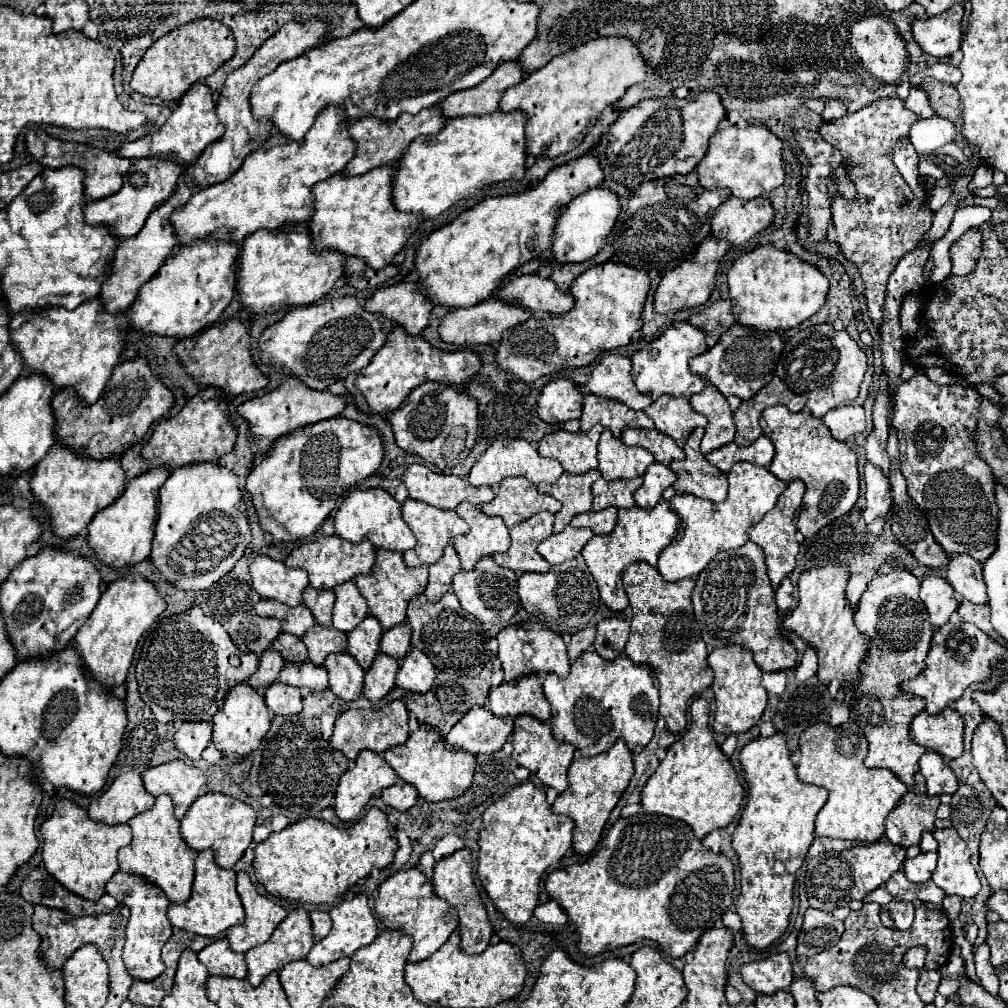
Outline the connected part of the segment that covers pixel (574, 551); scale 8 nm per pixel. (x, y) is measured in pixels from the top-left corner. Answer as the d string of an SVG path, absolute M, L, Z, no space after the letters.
M567 525L559 535L551 535L545 541L539 543L539 553L543 559L547 559L551 565L559 565L567 559L573 559L581 553L583 545L593 537L591 529L575 529Z

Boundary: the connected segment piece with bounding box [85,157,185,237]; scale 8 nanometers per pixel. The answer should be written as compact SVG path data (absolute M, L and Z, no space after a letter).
M145 157L145 159L137 159L119 193L113 193L109 197L97 199L97 201L89 201L85 207L85 221L87 223L105 223L109 225L117 237L131 237L137 235L147 219L147 215L157 209L163 201L167 201L175 187L177 187L177 179L179 175L185 171L183 165L171 161L171 159L161 159L161 157Z

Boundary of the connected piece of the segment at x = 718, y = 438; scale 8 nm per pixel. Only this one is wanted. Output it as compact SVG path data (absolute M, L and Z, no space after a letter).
M707 385L701 393L691 397L689 401L695 411L699 411L701 415L705 415L709 419L709 423L705 427L703 441L701 441L703 455L733 441L735 427L733 427L731 409L729 409L725 397L713 385Z

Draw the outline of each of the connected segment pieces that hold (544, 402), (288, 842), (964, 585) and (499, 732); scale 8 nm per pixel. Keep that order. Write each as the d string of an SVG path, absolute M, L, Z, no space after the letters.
M571 379L549 381L537 401L537 413L545 423L565 423L579 419L583 409L583 395Z
M371 807L365 817L347 829L307 817L283 831L271 833L265 841L255 845L253 867L257 881L275 897L331 905L361 877L367 877L371 869L383 869L393 863L397 849L395 827L387 821L387 815L381 809Z
M951 555L947 565L947 581L959 597L983 605L987 603L987 589L981 575L981 563L969 555Z
M473 705L473 709L469 709L445 735L445 741L453 747L467 749L473 755L493 753L503 747L511 731L511 717L495 717L485 707Z

